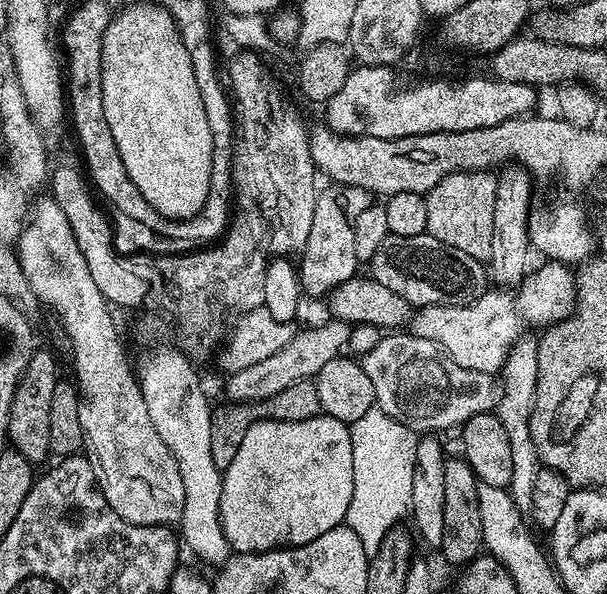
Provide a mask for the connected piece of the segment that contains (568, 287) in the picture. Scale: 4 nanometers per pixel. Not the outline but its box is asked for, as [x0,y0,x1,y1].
[411,263,577,375]

